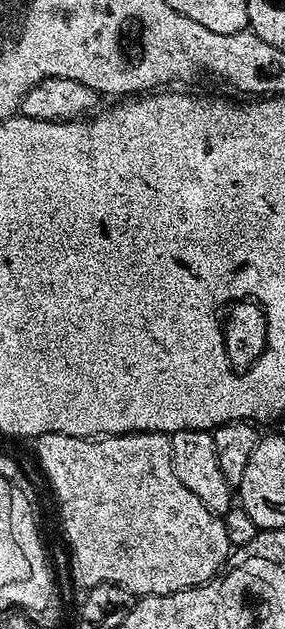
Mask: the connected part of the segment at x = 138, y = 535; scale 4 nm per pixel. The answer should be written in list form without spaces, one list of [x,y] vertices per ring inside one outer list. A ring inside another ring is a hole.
[[[44,433],[35,438],[36,457],[40,460],[40,469],[48,476],[52,484],[52,493],[60,504],[60,521],[64,524],[64,537],[68,540],[68,549],[72,552],[72,581],[81,585],[81,590],[87,591],[98,583],[114,583],[126,587],[133,595],[140,597],[161,597],[168,595],[171,590],[182,591],[211,582],[221,572],[222,566],[227,562],[230,554],[228,545],[228,529],[223,525],[217,514],[211,513],[194,495],[194,491],[186,491],[174,475],[174,467],[170,459],[170,436],[166,433],[118,433],[115,435],[101,435],[95,439],[86,437],[71,437],[61,433]]]

